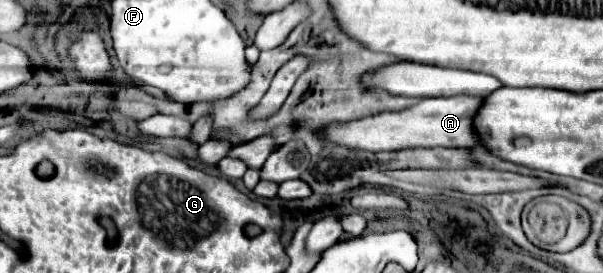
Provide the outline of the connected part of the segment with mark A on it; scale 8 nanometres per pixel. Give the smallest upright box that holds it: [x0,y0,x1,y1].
[325,95,495,157]

